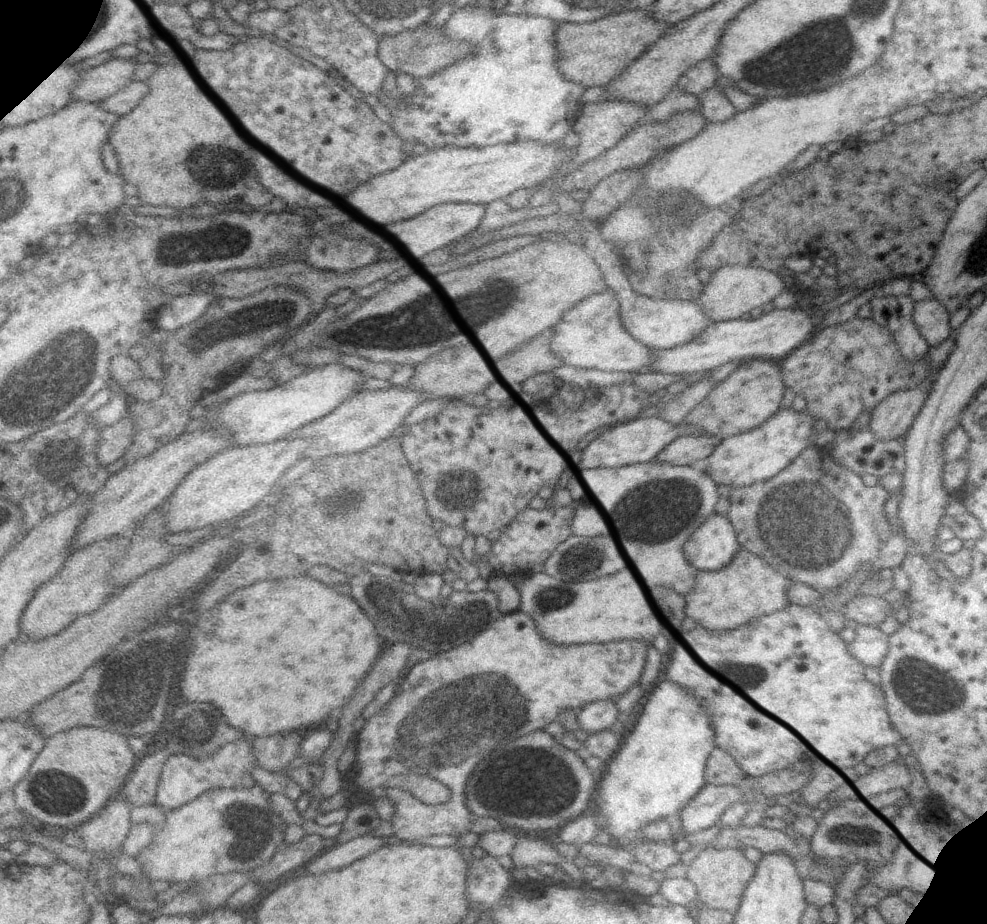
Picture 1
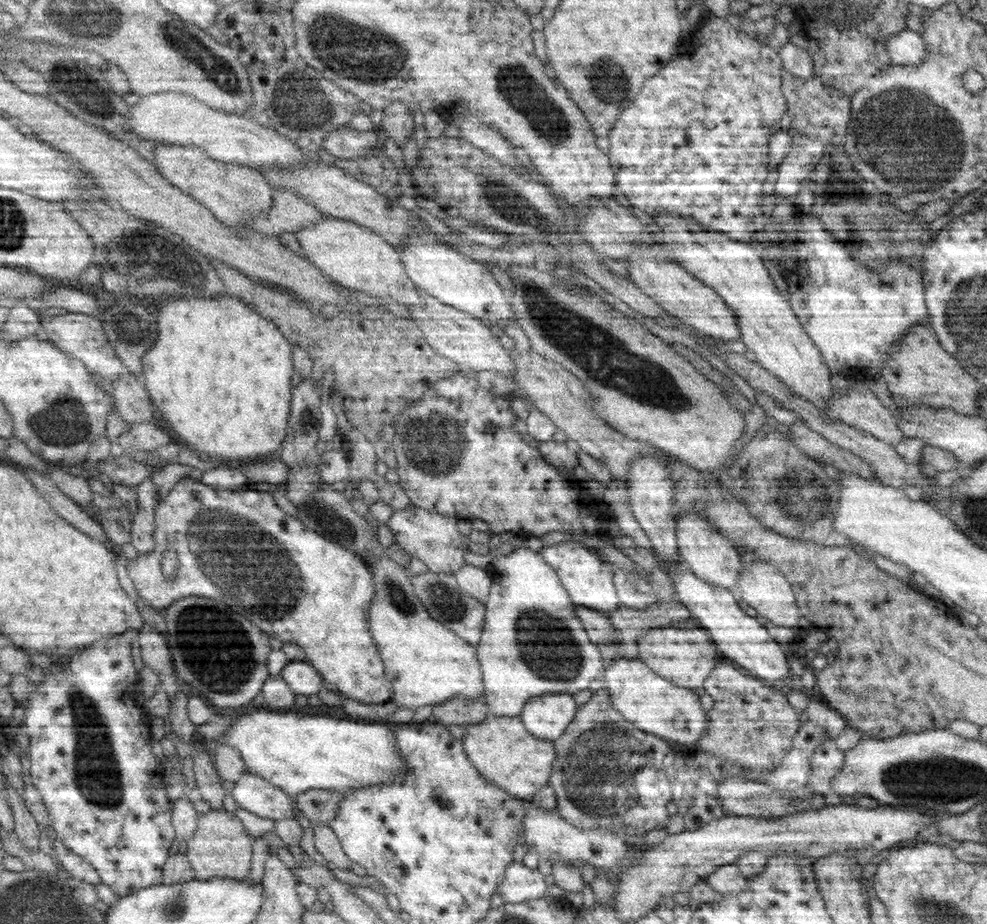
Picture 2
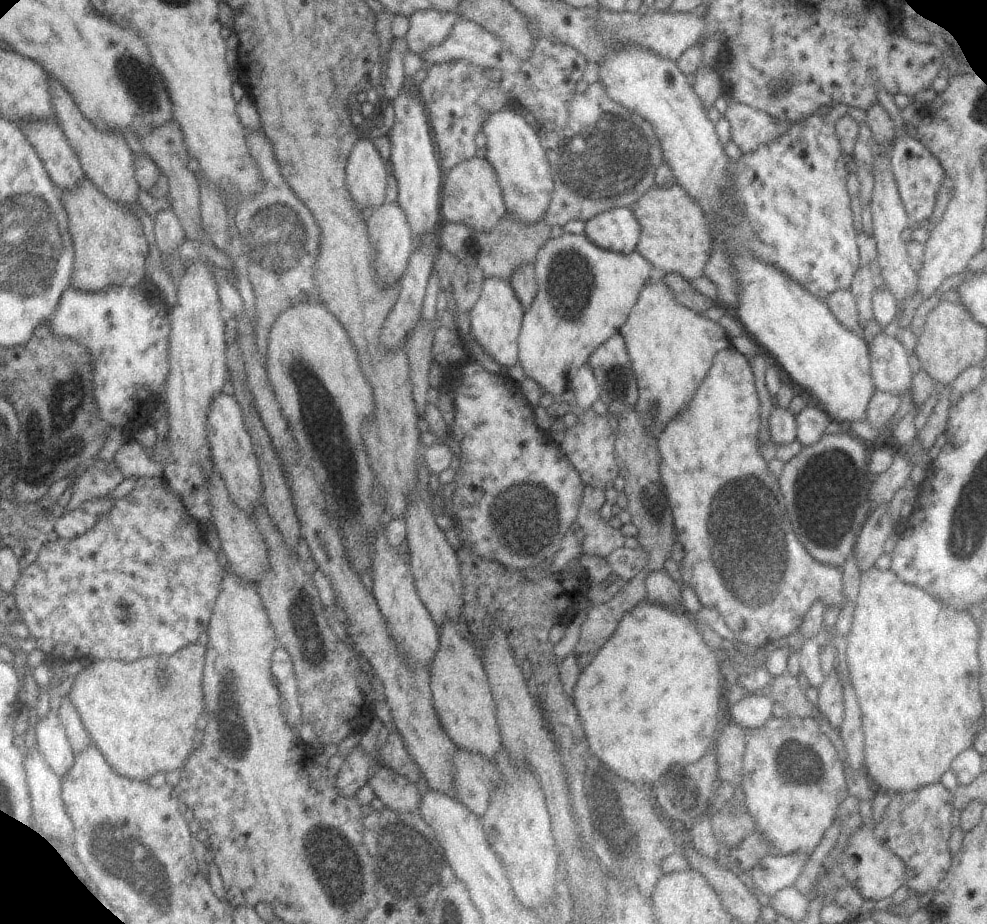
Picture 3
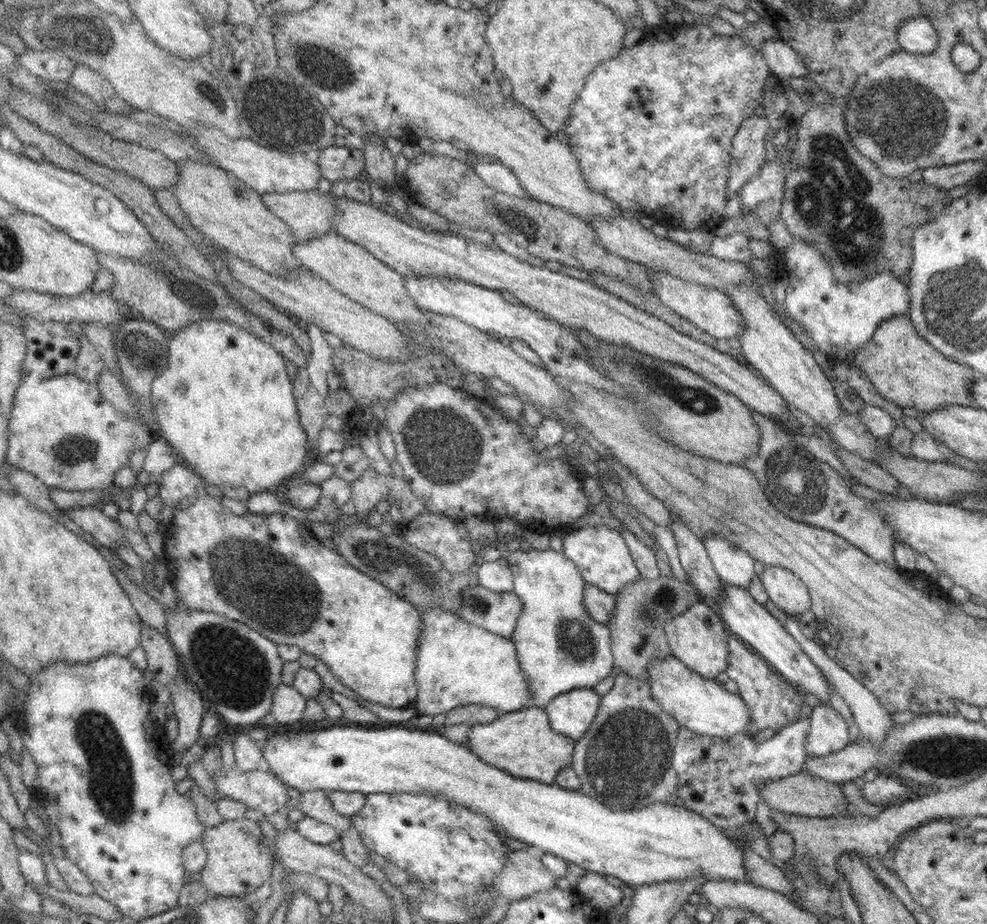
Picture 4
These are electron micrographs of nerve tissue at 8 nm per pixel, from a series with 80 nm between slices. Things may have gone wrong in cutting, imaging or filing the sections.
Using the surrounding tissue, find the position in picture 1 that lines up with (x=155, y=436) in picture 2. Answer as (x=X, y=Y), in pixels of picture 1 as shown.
(x=308, y=746)

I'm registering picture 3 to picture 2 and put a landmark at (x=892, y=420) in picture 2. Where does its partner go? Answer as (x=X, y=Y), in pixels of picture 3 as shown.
(x=161, y=239)

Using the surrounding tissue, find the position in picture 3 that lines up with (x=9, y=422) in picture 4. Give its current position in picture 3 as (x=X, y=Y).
(x=825, y=824)

